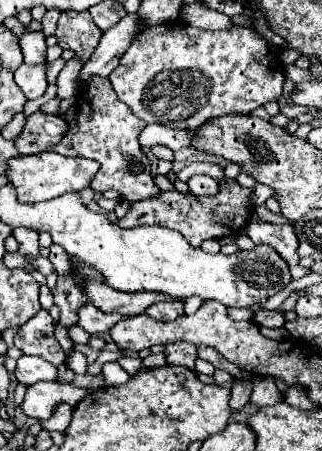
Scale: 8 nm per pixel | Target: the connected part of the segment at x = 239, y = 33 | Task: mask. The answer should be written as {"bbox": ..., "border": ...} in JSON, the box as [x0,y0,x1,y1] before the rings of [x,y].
{"bbox":[109,25,283,129],"border":[[[157,25],[147,27],[139,33],[129,49],[119,59],[115,73],[109,81],[117,97],[131,107],[131,111],[145,123],[159,123],[171,129],[195,129],[211,117],[221,117],[229,113],[251,113],[253,109],[265,105],[267,101],[277,101],[283,91],[283,67],[275,59],[271,47],[253,29],[233,25],[225,31],[205,31],[191,25]]]}

